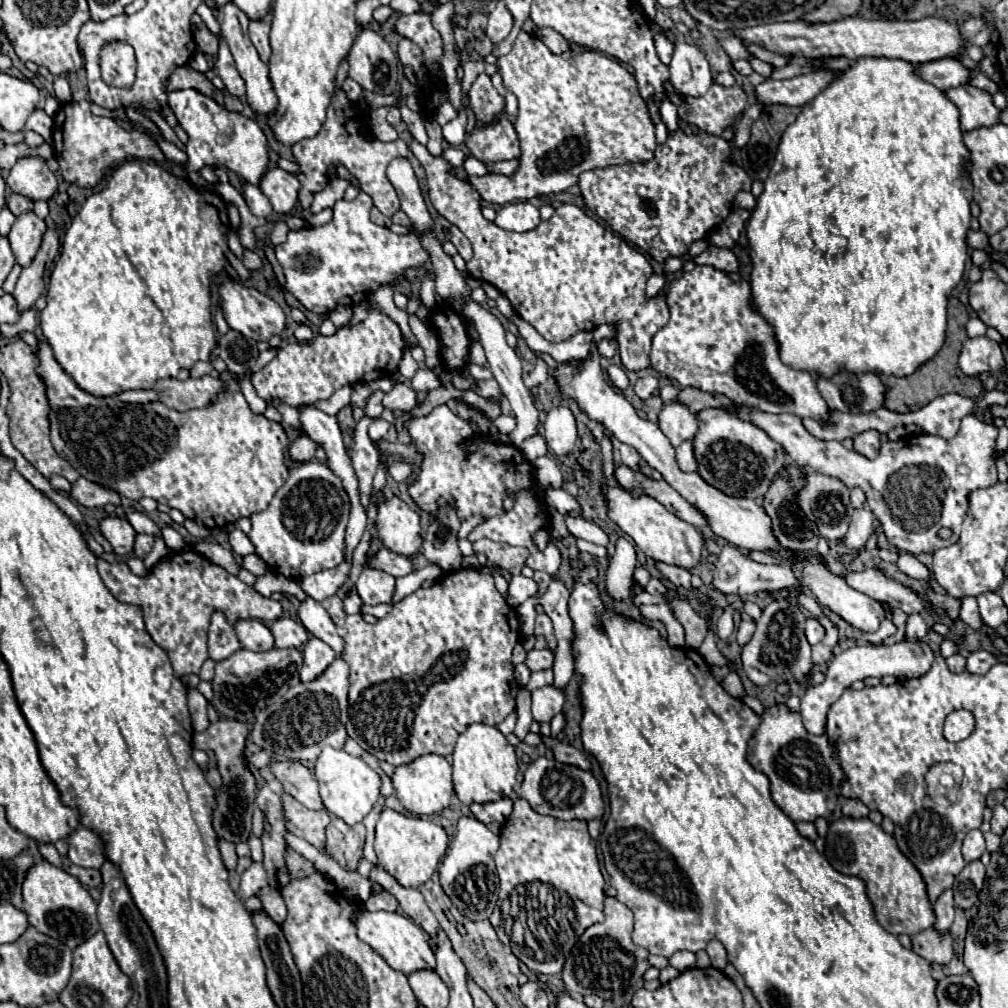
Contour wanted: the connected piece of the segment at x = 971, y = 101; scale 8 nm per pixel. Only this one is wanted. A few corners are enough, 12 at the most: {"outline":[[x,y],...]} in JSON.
{"outline":[[972,85],[946,91],[962,131],[1000,123],[992,95]]}

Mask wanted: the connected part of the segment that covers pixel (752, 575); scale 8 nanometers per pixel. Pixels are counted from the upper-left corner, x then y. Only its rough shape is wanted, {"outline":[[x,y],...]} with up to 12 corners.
{"outline":[[724,545],[714,587],[724,595],[804,589],[788,565],[762,565]]}

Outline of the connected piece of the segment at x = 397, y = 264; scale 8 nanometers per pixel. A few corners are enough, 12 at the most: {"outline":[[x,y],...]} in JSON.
{"outline":[[340,199],[322,227],[276,247],[312,313],[358,305],[428,261],[416,233]]}

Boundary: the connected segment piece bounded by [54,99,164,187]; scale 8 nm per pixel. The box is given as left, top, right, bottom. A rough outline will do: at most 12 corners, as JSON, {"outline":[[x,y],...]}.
{"outline":[[90,101],[54,117],[66,181],[92,187],[126,159],[164,161],[146,133],[96,117]]}

